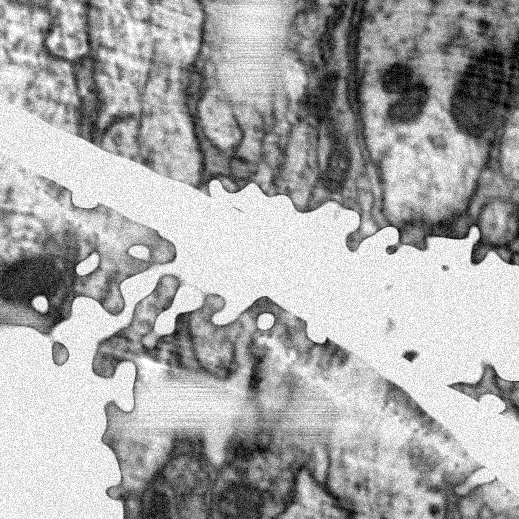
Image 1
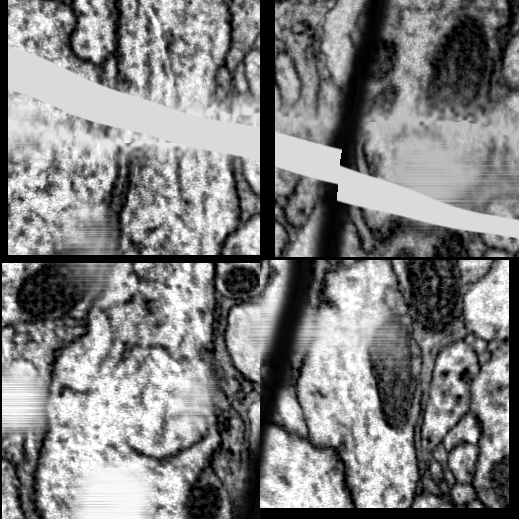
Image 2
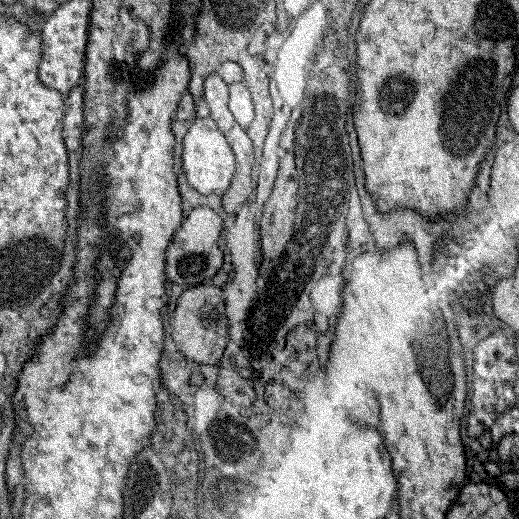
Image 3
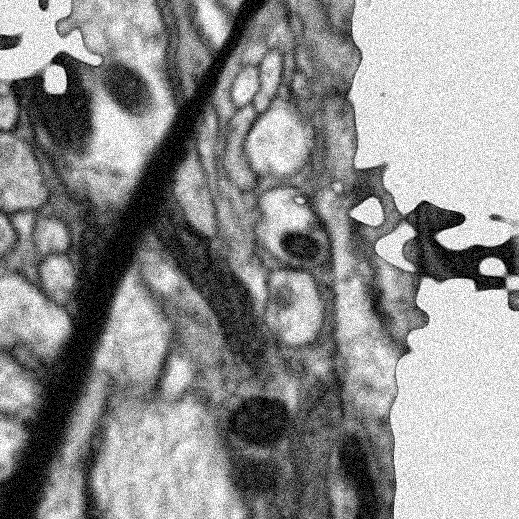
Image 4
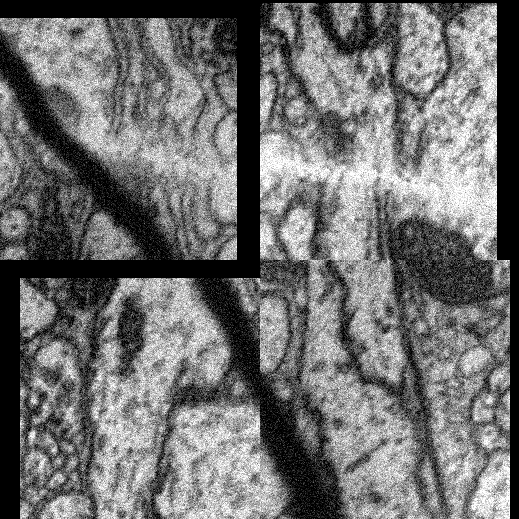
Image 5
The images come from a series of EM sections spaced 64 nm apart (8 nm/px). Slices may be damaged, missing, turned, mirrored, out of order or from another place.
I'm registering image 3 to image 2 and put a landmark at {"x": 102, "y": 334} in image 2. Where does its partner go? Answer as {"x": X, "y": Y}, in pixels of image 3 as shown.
{"x": 66, "y": 323}

